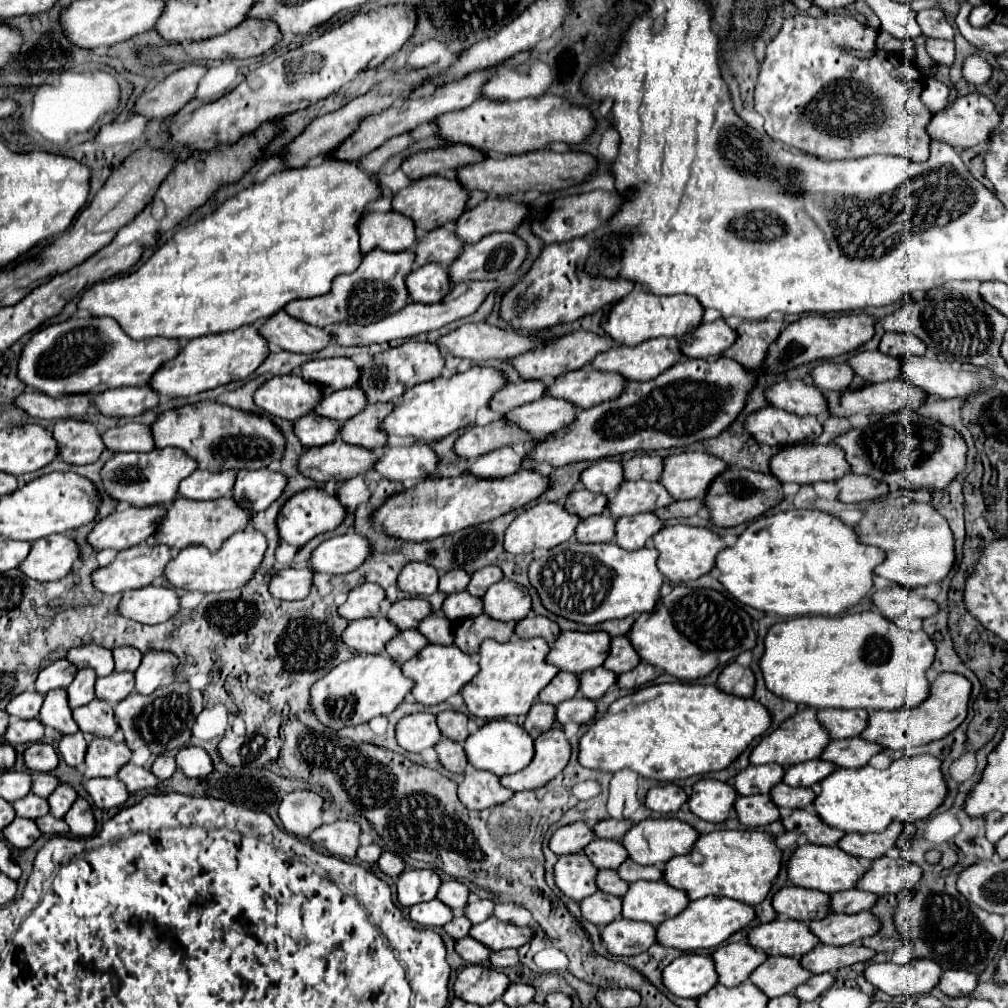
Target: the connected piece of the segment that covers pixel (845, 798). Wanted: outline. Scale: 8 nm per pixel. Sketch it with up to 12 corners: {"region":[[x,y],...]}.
{"region":[[936,756],[838,768],[818,816],[844,832],[928,818],[948,796]]}

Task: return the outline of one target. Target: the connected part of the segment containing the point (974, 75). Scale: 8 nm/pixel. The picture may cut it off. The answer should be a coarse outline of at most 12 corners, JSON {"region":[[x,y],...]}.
{"region":[[978,54],[962,64],[964,80],[978,86],[992,78],[992,66]]}

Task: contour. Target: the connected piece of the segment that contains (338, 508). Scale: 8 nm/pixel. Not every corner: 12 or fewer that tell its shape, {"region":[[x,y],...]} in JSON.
{"region":[[308,488],[278,514],[282,542],[304,546],[336,530],[346,508]]}

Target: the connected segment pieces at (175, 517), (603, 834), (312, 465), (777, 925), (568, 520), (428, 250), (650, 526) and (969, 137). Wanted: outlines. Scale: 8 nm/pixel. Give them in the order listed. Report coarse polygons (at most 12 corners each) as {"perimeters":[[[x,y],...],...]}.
{"perimeters":[[[180,498],[148,544],[206,546],[246,530],[252,512],[234,498]],[[602,820],[594,826],[596,838],[622,840],[632,820]],[[336,438],[306,450],[300,472],[342,482],[374,470],[374,452]],[[790,918],[748,934],[766,954],[800,958],[818,946],[808,924]],[[538,502],[506,530],[504,548],[528,554],[574,538],[580,516]],[[438,228],[416,246],[416,268],[450,266],[462,254],[456,232]],[[654,512],[622,516],[616,544],[640,550],[662,528]],[[972,92],[936,112],[926,132],[954,148],[984,144],[994,104]]]}

